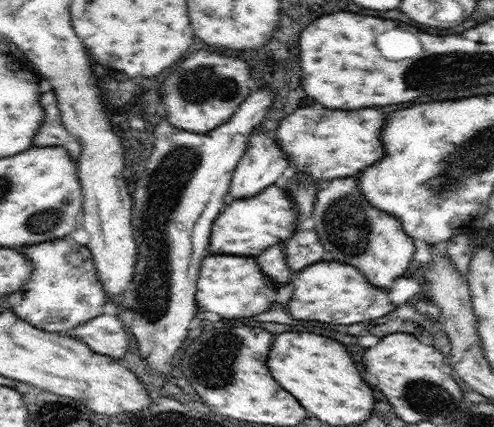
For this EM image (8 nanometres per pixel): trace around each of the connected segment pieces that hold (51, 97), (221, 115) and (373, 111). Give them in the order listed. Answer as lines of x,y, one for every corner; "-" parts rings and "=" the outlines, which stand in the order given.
50,90
41,94
41,103
45,108
45,119
34,137
33,146
63,146
74,160
78,160
82,147
78,140
64,128
55,92
=
198,50
192,56
188,56
174,72
168,74
168,78
162,84
162,102
166,104
166,114
172,126
190,132
204,134
221,124
224,124
242,104
242,101
252,90
250,82
250,66
248,62
240,58
230,58
218,52
208,52
208,50
=
298,108
288,118
285,116
281,120
274,135
278,144
289,156
291,166
296,168
296,174
300,174
308,180
322,182
325,185
328,181
358,176
360,172
370,169
372,164
382,160
386,152
383,142
380,142
384,118
386,116
378,108
370,108
370,110
328,110
328,108
320,108
320,118
318,118
318,112
314,108
306,108
304,114

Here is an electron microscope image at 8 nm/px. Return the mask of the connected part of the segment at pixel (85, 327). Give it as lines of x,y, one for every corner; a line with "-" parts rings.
104,313
70,331
72,337
87,344
94,352
112,357
118,362
129,352
129,333
120,317

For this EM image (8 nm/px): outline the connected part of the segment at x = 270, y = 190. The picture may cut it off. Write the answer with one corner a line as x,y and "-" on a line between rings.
268,186
252,198
228,200
216,217
210,237
211,254
257,257
274,243
287,241
297,232
297,208
285,187

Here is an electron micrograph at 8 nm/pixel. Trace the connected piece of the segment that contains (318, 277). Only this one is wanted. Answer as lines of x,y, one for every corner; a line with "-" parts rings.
322,260
304,268
294,278
294,292
288,304
290,314
298,320
320,320
334,324
356,324
386,316
395,309
389,292
378,288
365,278
355,266
333,260

